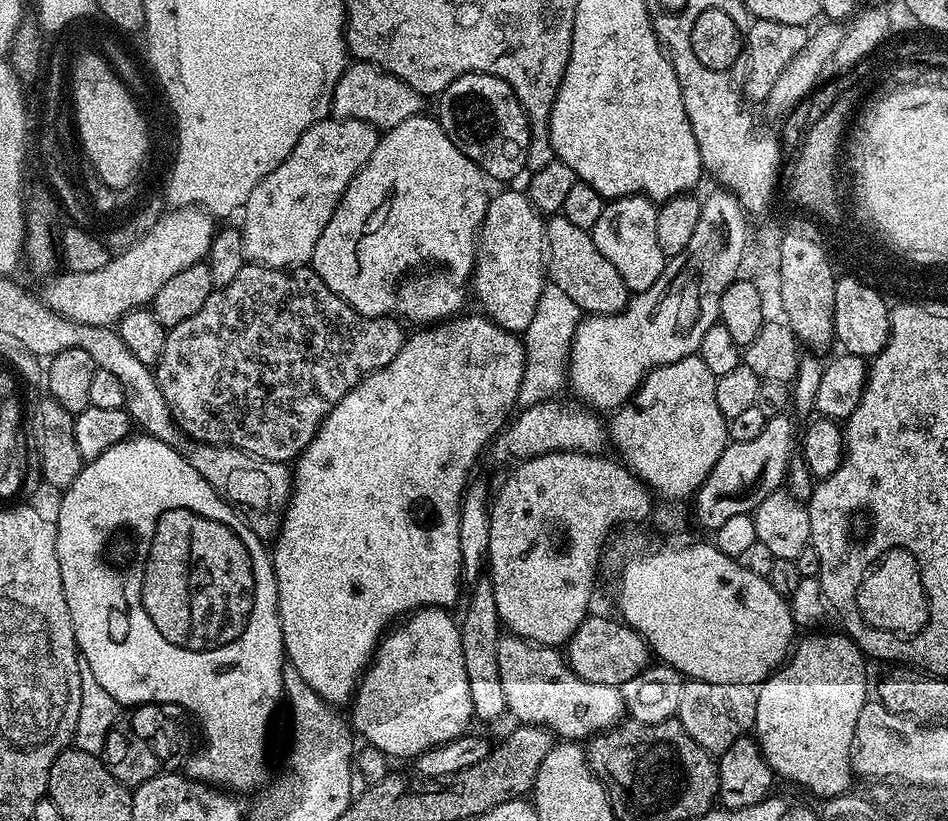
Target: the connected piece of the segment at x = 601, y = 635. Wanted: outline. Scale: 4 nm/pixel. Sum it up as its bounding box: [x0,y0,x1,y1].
[566,614,650,686]

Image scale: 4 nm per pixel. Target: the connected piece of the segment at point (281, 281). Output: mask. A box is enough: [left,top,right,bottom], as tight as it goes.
[156,262,406,462]

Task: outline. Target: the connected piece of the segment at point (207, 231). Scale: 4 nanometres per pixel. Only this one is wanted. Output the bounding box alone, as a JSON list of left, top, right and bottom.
[38,207,218,326]

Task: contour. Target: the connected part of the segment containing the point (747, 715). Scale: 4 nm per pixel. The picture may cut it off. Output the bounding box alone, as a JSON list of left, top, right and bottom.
[676,679,758,754]

